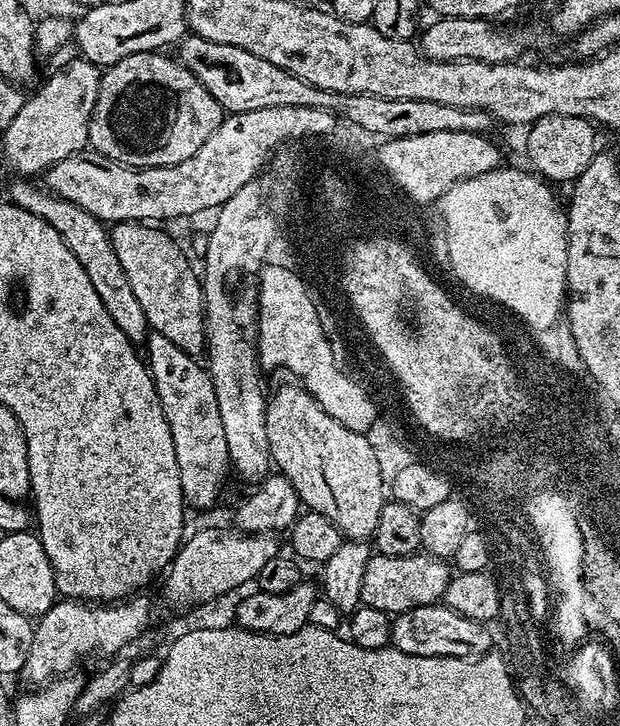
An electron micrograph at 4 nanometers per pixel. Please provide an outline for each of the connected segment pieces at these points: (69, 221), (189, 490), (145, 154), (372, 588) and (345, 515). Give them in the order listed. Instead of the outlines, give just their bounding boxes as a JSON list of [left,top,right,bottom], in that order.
[[7,178,150,345],[146,332,230,509],[88,52,226,168],[360,554,450,614],[266,382,386,541]]

